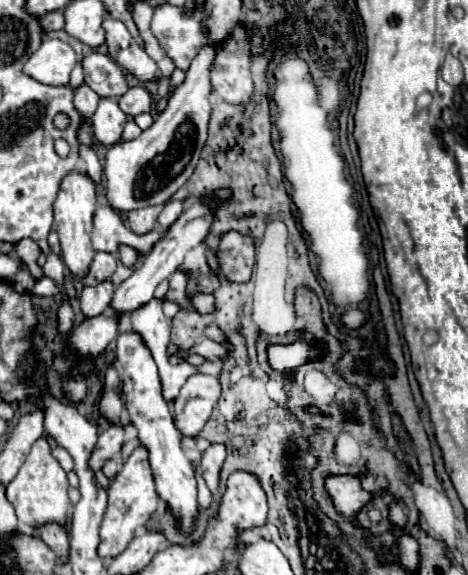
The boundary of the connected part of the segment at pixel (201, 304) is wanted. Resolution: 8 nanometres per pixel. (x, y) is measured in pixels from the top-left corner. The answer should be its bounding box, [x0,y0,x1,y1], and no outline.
[190,294,214,314]

